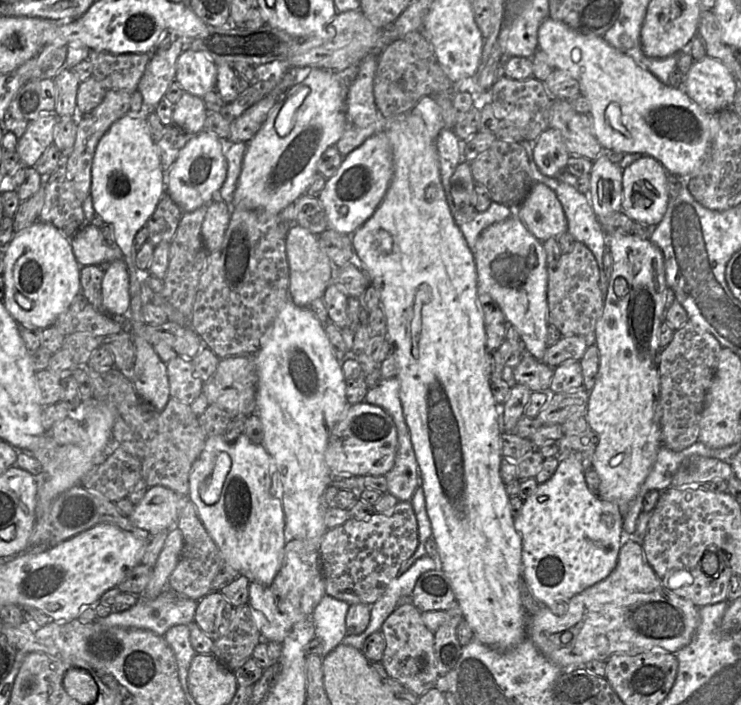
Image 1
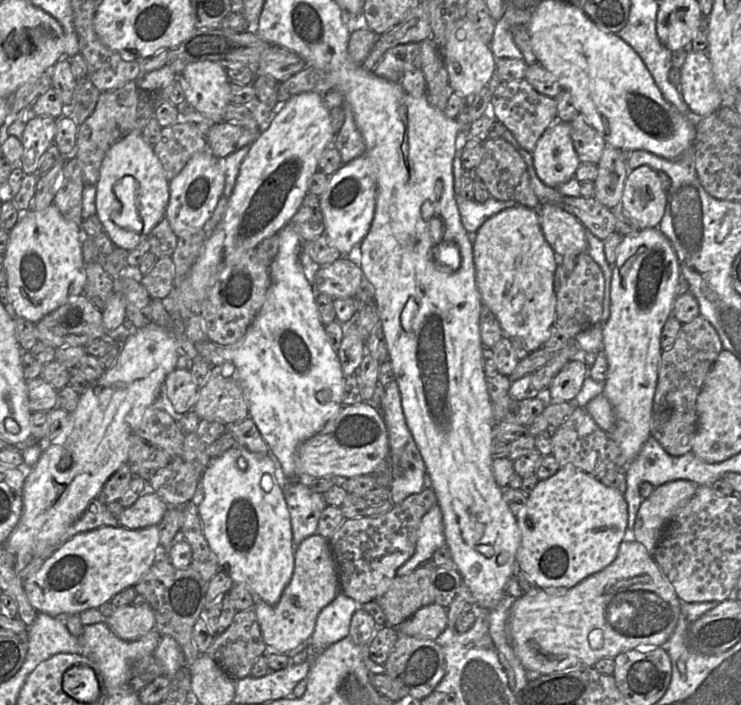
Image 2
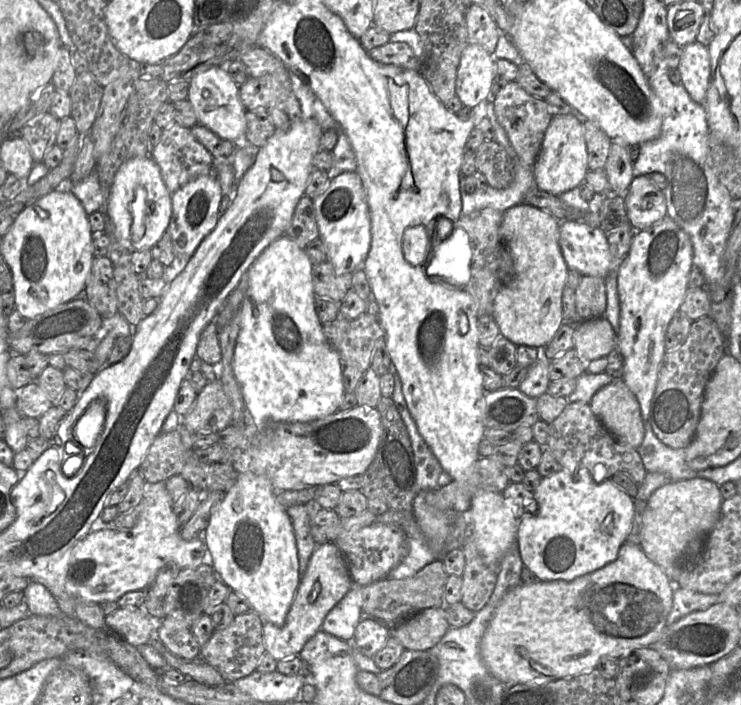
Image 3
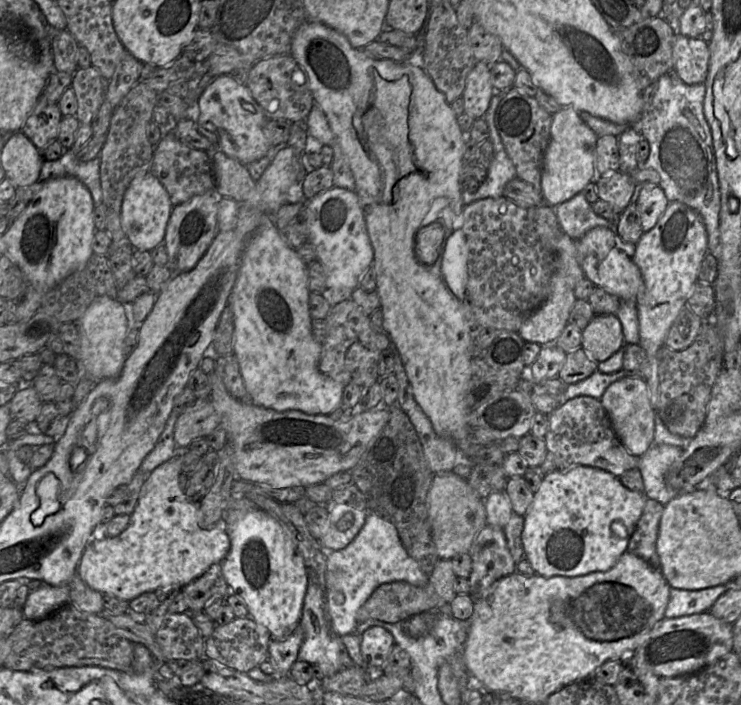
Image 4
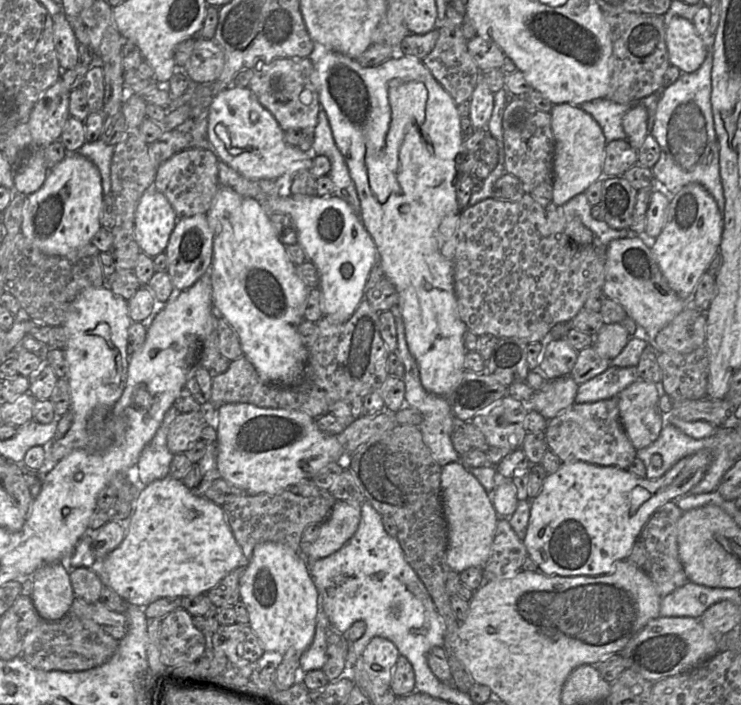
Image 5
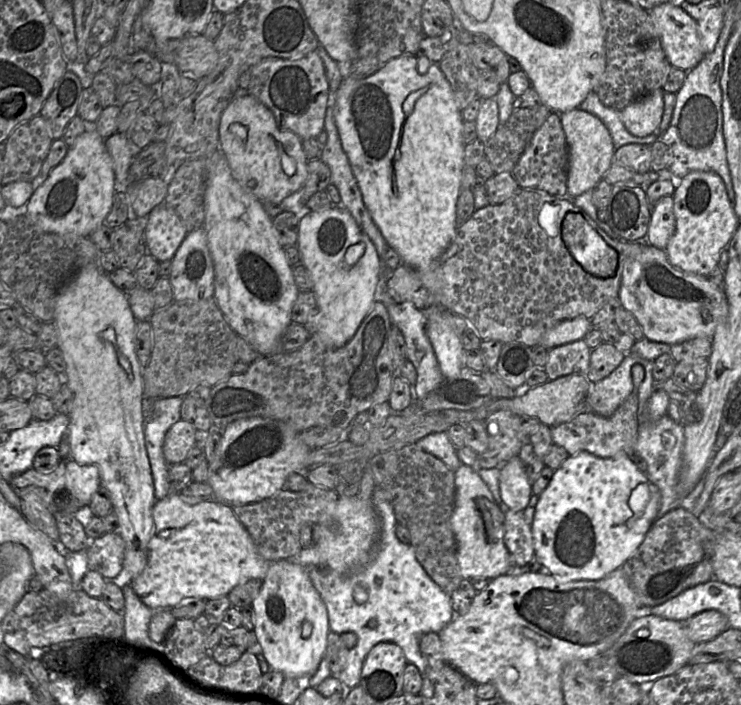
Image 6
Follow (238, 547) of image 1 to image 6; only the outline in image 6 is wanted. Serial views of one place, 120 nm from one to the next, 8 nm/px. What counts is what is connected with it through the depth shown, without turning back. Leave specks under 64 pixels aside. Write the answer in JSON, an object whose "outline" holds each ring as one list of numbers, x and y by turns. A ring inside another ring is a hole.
{"outline":[[288,559,269,563,267,573,262,579,261,590,251,604,255,613,253,631,271,669,290,678,311,676,317,671,324,657,330,632,325,604,311,582,309,571]]}

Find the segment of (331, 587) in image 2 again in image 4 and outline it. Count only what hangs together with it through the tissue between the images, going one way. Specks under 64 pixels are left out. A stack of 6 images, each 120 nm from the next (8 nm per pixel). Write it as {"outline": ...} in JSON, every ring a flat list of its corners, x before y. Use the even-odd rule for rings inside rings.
{"outline":[[300,622,284,640,270,640,268,654,277,671,277,676,288,675,292,665,298,660,303,640,304,632]]}

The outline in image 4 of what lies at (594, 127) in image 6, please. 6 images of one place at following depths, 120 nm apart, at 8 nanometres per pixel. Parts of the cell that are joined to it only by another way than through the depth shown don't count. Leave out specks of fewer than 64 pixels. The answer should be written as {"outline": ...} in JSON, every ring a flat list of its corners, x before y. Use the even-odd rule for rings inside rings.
{"outline":[[563,107,553,115,541,176,541,194,544,203,555,207,582,192,593,181,597,139,597,134,584,123,579,112,573,108]]}

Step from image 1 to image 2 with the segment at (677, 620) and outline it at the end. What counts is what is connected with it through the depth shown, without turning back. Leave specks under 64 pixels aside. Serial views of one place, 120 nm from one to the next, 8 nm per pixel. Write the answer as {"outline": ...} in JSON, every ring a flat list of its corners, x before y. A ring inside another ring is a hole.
{"outline":[[623,540,616,559,603,570,576,586,541,589,534,587,517,598,508,617,508,636,515,654,531,675,550,675,578,668,590,668,604,659,632,649,663,646,680,616,681,600,645,547,636,540]]}

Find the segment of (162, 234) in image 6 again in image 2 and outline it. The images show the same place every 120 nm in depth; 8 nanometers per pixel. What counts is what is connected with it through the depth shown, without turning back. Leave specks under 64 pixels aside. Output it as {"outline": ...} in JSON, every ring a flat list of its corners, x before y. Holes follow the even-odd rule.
{"outline":[[131,131,110,148,103,159,96,188,96,214,115,247,135,249,165,217,170,180,142,131]]}

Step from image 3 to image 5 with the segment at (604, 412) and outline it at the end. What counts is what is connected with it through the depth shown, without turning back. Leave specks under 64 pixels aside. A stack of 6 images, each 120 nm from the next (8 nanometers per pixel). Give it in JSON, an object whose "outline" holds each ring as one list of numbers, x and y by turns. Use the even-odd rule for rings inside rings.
{"outline":[[638,379,617,396,622,426,636,450,651,445,663,428,655,383]]}

